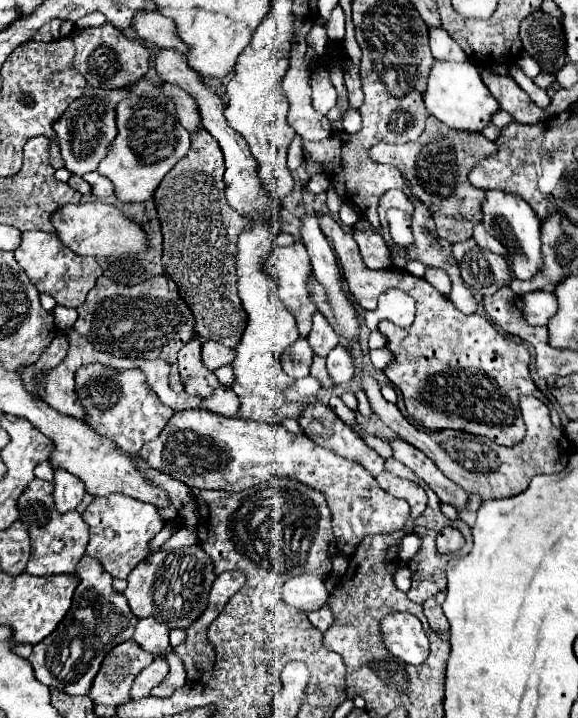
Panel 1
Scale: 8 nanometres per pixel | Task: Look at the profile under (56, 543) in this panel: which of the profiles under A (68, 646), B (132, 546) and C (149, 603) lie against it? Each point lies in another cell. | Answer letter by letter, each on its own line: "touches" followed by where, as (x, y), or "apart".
A: touches (77, 563)
B: touches (88, 532)
C: apart

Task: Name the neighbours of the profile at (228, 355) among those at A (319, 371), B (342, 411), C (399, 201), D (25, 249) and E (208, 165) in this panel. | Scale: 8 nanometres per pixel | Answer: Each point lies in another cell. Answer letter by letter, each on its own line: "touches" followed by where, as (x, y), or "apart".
A: apart
B: apart
C: apart
D: apart
E: touches (219, 342)

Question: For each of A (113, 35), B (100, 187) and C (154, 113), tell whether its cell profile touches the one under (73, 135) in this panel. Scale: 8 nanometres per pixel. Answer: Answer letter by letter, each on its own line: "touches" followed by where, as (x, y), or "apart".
A: touches (108, 88)
B: touches (89, 172)
C: touches (116, 126)

